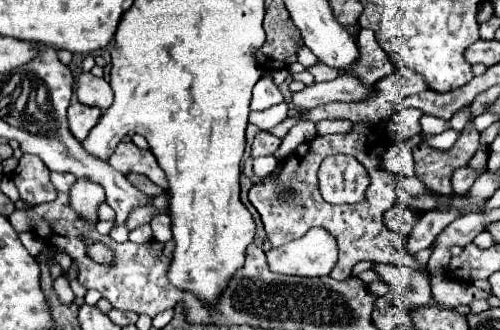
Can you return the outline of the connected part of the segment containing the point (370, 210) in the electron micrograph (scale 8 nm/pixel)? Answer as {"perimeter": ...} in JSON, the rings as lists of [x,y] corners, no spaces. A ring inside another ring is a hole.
{"perimeter":[[[355,125],[351,133],[347,135],[319,135],[313,139],[313,143],[303,143],[297,147],[295,153],[287,157],[287,163],[283,165],[283,171],[275,177],[271,177],[263,185],[253,185],[249,191],[249,201],[259,211],[267,239],[273,247],[281,247],[293,239],[303,237],[309,229],[321,227],[329,231],[339,247],[339,261],[335,269],[331,271],[331,277],[337,281],[343,281],[351,277],[351,271],[355,263],[359,261],[375,261],[375,263],[393,263],[393,265],[405,265],[415,271],[427,273],[427,267],[421,267],[413,253],[407,251],[407,237],[399,233],[387,231],[383,223],[383,211],[391,209],[393,203],[401,197],[401,187],[395,173],[383,171],[379,167],[383,151],[391,145],[391,141],[381,141],[379,129],[367,127],[367,125]],[[327,155],[347,155],[355,157],[367,171],[371,183],[373,183],[373,195],[365,195],[365,201],[353,203],[353,205],[331,205],[327,203],[319,193],[317,183],[317,171],[321,161]]]}

